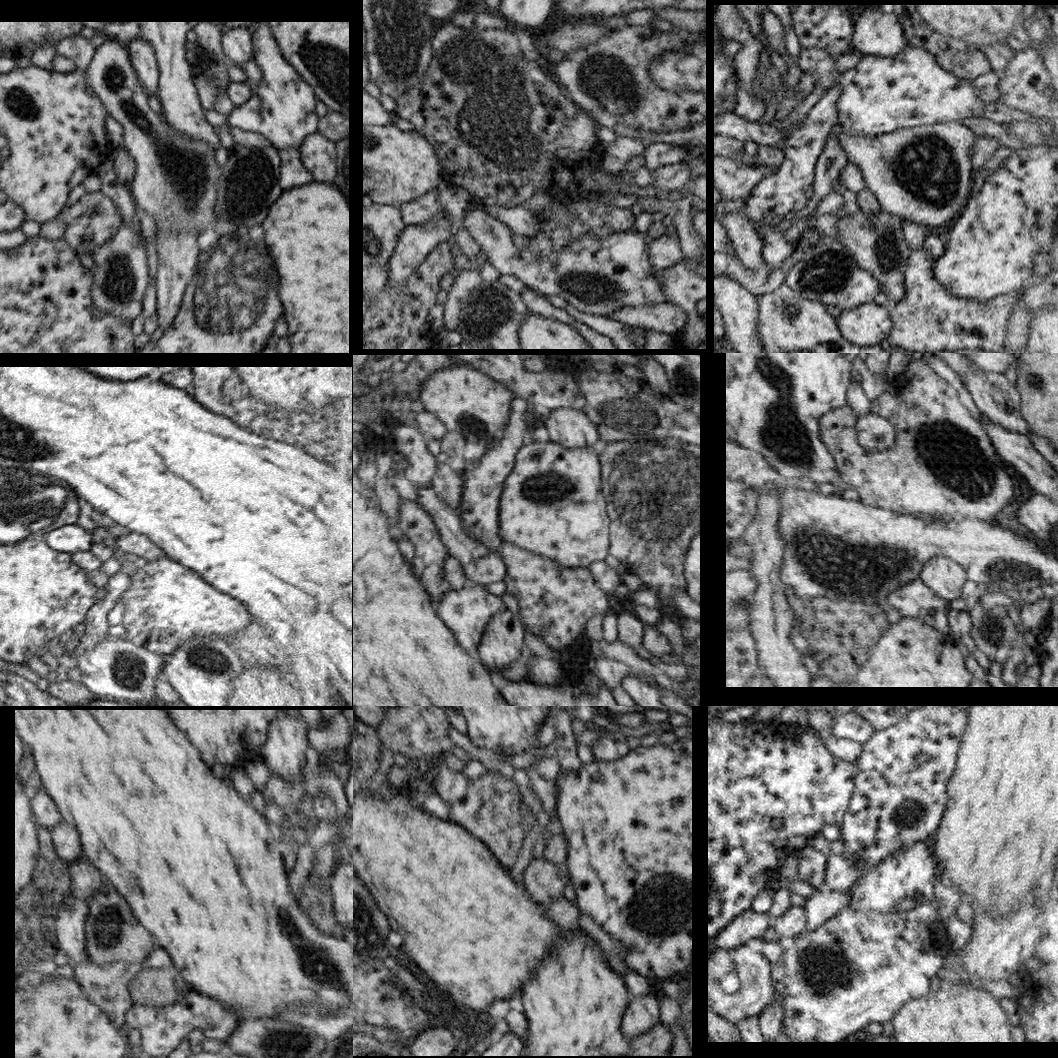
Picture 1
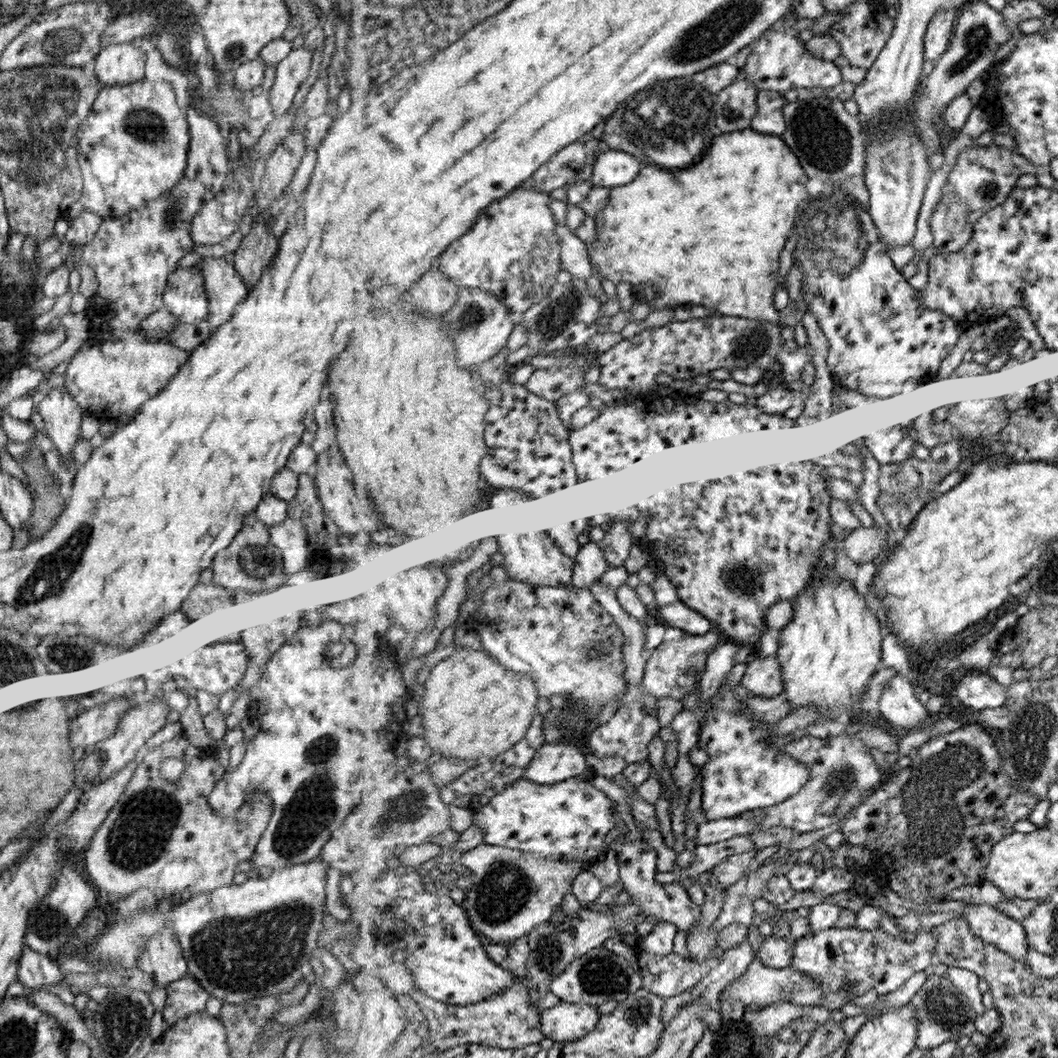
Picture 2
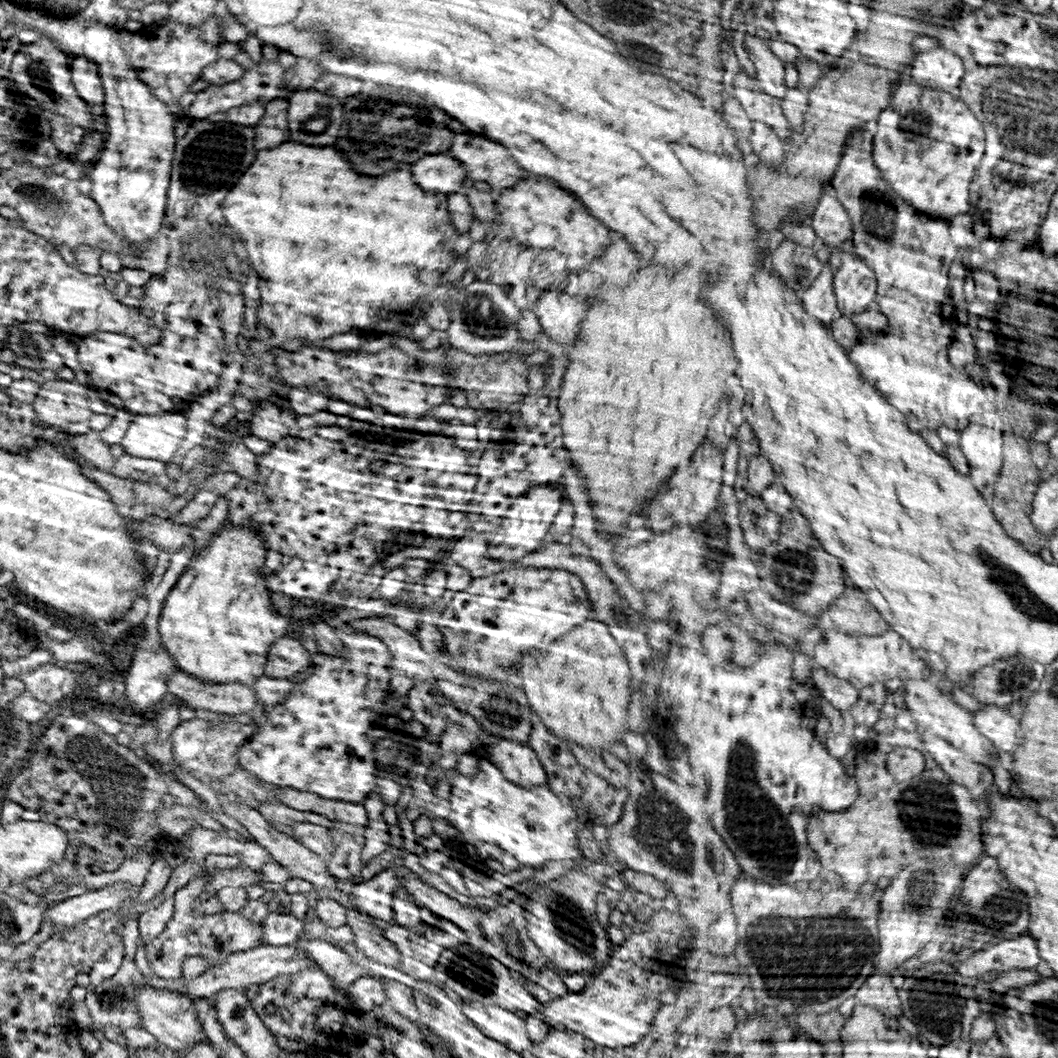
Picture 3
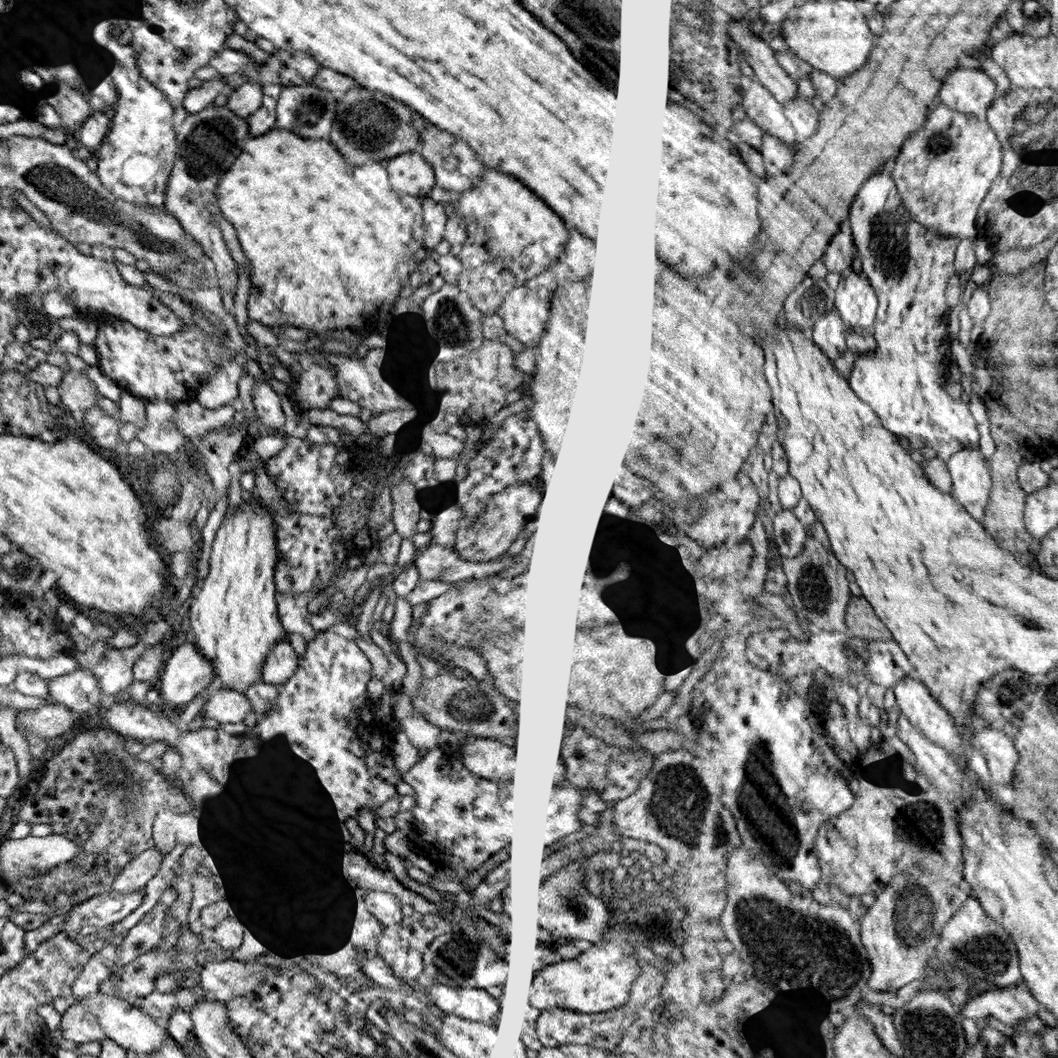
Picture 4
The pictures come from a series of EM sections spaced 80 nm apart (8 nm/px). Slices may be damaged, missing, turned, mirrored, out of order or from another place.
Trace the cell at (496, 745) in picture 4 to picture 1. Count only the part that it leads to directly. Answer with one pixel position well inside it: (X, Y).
(880, 35)

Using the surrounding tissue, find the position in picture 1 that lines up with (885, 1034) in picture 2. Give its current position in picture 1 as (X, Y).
(544, 333)

